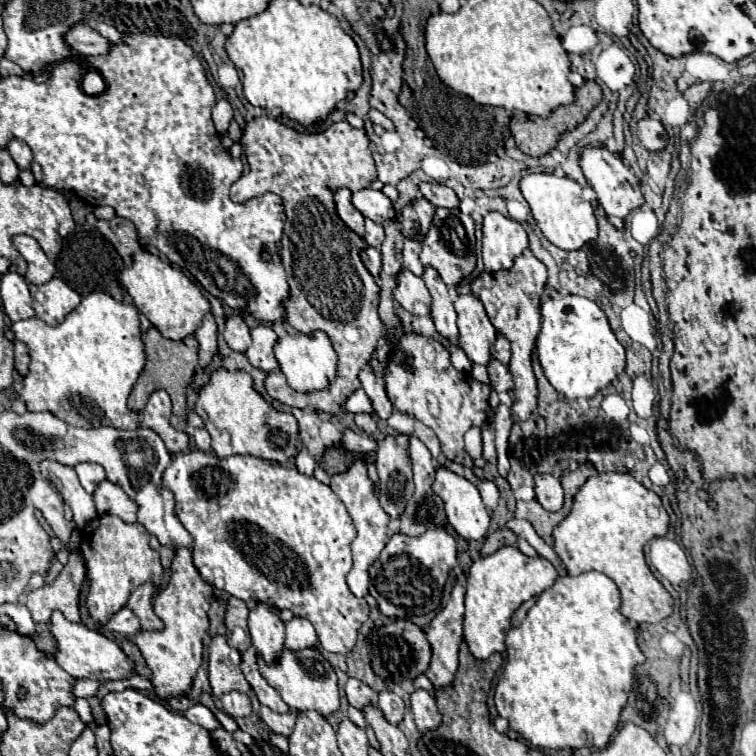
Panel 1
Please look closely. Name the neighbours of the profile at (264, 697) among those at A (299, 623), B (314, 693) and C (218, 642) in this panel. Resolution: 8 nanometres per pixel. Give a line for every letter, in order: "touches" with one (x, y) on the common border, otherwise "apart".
A: apart
B: touches (274, 689)
C: touches (245, 677)

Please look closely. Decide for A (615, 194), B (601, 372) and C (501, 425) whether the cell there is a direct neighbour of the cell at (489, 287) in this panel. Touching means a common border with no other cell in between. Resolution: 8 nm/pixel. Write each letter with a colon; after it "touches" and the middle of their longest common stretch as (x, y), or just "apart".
A: apart
B: touches (540, 323)
C: touches (510, 413)

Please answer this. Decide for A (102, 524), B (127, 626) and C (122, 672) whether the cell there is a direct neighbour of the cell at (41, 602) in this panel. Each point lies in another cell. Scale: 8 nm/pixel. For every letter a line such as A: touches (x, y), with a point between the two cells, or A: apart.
A: touches (84, 564)
B: apart
C: touches (63, 616)

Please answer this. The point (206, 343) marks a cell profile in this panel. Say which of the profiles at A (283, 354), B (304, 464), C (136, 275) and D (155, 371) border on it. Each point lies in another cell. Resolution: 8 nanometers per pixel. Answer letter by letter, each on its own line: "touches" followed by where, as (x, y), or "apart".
A: apart
B: apart
C: touches (200, 322)
D: touches (198, 349)

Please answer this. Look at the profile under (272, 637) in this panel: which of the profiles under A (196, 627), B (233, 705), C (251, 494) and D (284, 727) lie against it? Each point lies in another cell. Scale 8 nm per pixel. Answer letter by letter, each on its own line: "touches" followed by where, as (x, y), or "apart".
A: apart
B: apart
C: touches (268, 602)
D: apart

